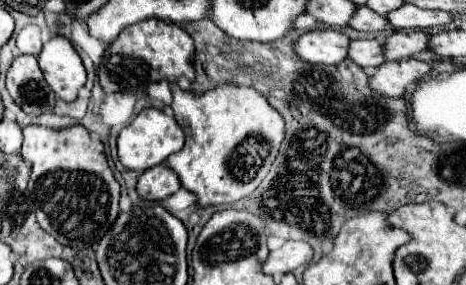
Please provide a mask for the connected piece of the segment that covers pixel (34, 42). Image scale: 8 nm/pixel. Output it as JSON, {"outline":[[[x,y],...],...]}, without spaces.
{"outline":[[[27,25],[17,35],[17,47],[21,53],[27,55],[39,55],[43,41],[41,41],[41,29],[37,25]]]}

